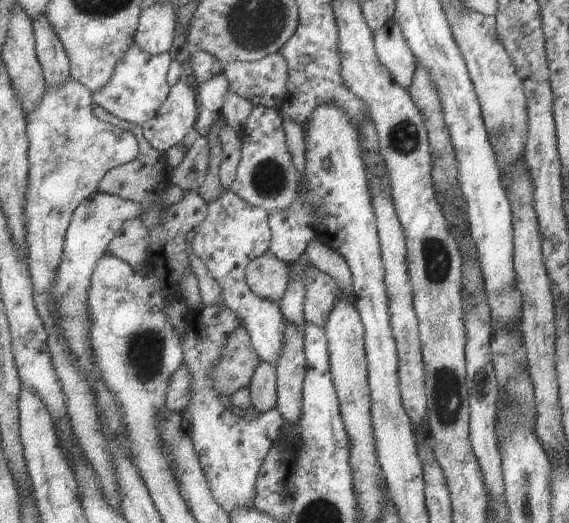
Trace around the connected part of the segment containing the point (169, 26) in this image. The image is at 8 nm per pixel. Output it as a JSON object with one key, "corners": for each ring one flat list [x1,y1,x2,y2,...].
{"corners":[[150,2,141,10,140,26,136,32,136,42,151,56,169,52,175,42,175,26,179,21,171,2]]}

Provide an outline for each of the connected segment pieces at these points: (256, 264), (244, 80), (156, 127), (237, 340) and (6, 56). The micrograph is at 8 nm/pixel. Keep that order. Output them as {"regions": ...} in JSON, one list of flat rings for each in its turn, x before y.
{"regions":[[[271,250,263,256,253,259,248,266,249,288,252,288,257,296,272,300,274,303,279,303,285,296,292,278,291,264,275,256]],[[275,53,257,62,224,64,230,90,252,102,254,106,277,108,287,98,289,67,282,53]],[[180,79,171,87,168,99,153,116,143,124,144,135,153,148,162,154,173,146,183,144,198,121,197,91]],[[237,328,223,348,223,358,213,372,213,384,221,396,229,398,250,386,260,367,252,337,247,328]],[[17,3,17,12,13,12,12,28,9,31,9,40,5,44,2,59,5,61,9,71,9,78,16,88,17,98,21,101,21,106,25,109,25,118,29,122,31,112,37,112,37,106,41,100,45,100,45,92,48,91,48,85,44,79,44,68,41,66,40,57,36,50,36,33,34,32,34,20,25,12,25,8]]]}

